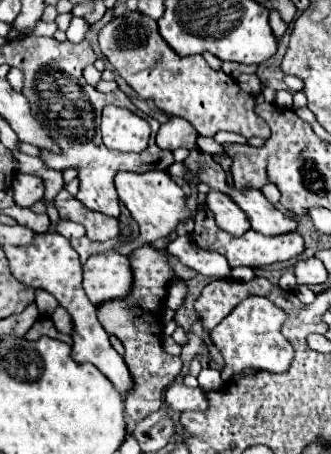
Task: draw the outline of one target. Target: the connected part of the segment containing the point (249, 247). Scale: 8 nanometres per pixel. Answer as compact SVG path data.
M204 205L198 207L196 225L194 225L194 231L192 231L192 241L206 251L214 251L214 253L224 255L228 259L230 267L240 267L240 265L266 267L266 265L272 265L276 261L288 261L288 259L292 259L292 257L296 257L304 251L304 239L296 231L282 233L282 235L262 235L262 233L256 233L256 231L248 229L244 235L234 237L234 235L218 229L218 225L214 223L214 215Z

